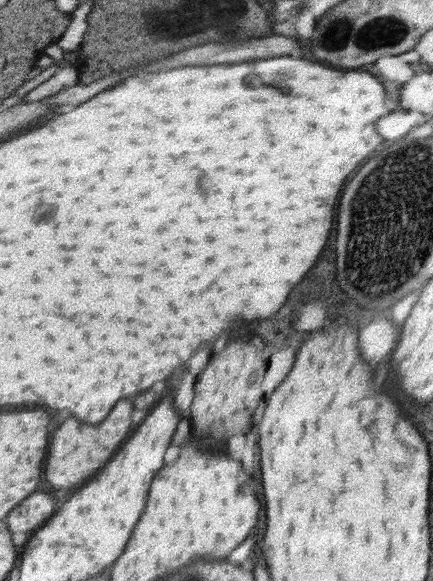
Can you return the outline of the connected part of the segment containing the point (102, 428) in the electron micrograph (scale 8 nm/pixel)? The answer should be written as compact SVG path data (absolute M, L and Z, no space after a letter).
M121 400L117 408L113 408L113 416L105 420L105 424L85 424L79 418L65 420L57 432L53 434L53 452L49 452L49 464L45 468L45 476L51 486L55 488L75 488L83 486L89 476L93 476L99 468L103 468L109 458L116 454L121 442L127 440L129 430L132 430L131 412L133 404L127 400Z

